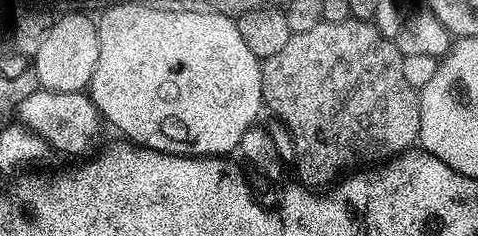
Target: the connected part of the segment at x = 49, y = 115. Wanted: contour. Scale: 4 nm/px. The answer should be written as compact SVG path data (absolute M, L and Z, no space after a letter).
M39 90L28 94L24 102L16 109L19 116L29 127L33 128L53 149L67 152L70 156L89 157L95 151L98 139L102 136L104 121L93 100L85 91L81 92L47 92Z

